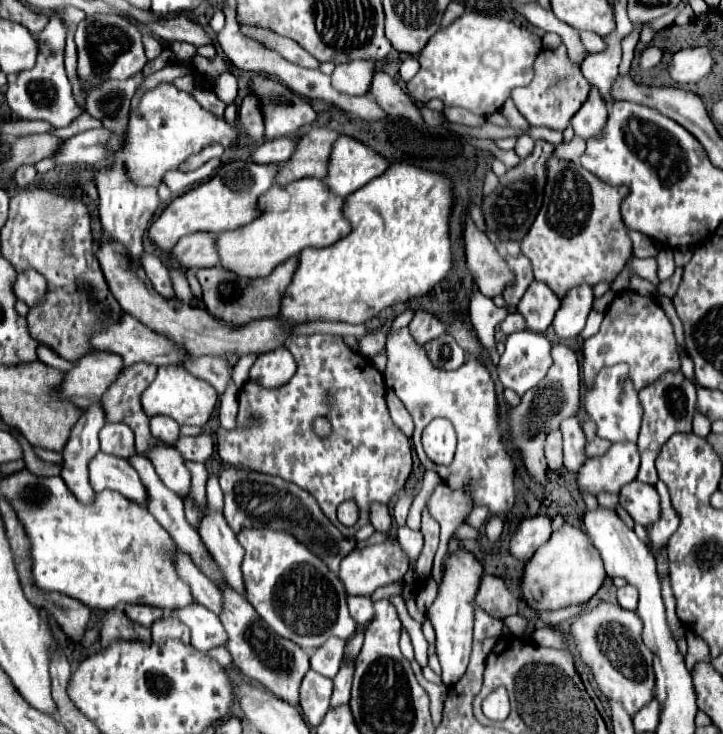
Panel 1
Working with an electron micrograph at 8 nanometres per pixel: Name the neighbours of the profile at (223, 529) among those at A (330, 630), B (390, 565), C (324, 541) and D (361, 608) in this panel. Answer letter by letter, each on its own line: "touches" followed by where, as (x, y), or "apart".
A: touches (241, 563)
B: apart
C: touches (228, 524)
D: apart

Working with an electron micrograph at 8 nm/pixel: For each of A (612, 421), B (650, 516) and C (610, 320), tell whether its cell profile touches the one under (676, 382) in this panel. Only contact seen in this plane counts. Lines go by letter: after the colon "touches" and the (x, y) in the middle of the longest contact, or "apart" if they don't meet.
A: touches (642, 415)
B: touches (645, 482)
C: touches (659, 376)

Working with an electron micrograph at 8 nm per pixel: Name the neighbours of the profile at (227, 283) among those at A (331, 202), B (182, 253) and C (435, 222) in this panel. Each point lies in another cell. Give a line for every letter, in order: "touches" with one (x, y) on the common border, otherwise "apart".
A: touches (259, 276)
B: touches (208, 267)
C: touches (289, 284)

